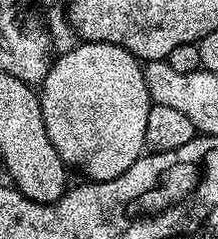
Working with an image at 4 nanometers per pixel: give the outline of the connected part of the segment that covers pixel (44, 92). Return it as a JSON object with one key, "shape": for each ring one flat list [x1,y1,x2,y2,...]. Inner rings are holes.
{"shape":[[82,41,81,46,66,54,57,54,45,81,40,83,39,97,43,108,43,124,47,124,47,136,55,144,55,152,65,161,66,167,85,174,86,179,95,182,115,180,135,164,147,150,147,112,151,105,145,71,142,63,131,52,106,42]]}

